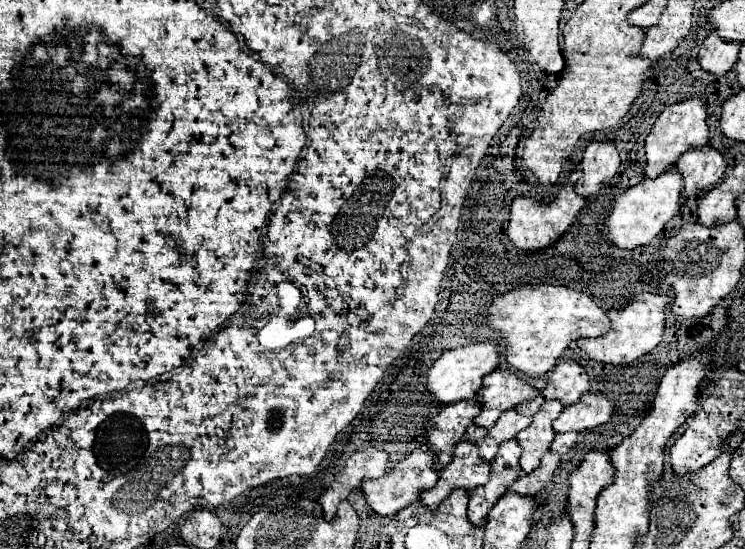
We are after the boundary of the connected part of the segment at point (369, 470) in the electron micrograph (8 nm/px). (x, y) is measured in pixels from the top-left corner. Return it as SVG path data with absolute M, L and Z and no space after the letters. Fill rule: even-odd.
M368 447L364 451L356 451L336 477L336 481L320 495L320 505L324 511L324 519L332 519L336 513L336 505L350 495L352 489L356 489L366 477L378 479L386 473L388 467L388 455Z

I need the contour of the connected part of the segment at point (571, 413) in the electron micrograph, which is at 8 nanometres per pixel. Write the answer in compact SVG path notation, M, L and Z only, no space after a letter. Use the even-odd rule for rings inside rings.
M584 393L578 403L566 407L560 417L552 423L556 433L564 431L586 431L606 423L612 415L612 405L606 397L596 393Z

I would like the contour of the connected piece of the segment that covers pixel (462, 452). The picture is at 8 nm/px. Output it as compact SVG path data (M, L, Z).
M460 441L453 450L452 461L440 471L440 479L434 487L420 491L420 501L434 513L442 499L446 499L454 489L472 491L486 485L490 465L476 453L476 445Z

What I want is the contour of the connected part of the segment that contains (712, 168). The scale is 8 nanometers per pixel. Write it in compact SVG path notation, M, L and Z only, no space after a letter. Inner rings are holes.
M704 145L684 153L672 165L672 169L684 177L682 197L692 197L698 191L712 189L722 179L726 171L726 159L716 149Z

